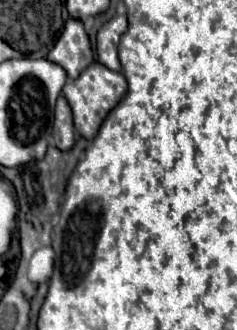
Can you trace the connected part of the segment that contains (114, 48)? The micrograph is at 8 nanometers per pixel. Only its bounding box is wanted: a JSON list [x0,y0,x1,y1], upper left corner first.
[98,17,128,71]

